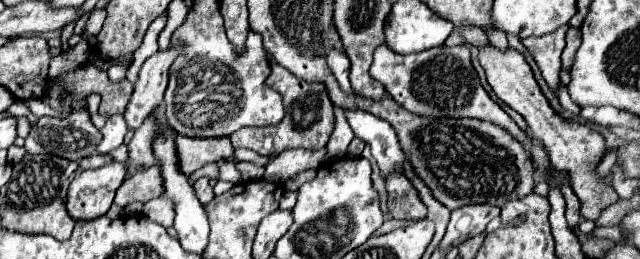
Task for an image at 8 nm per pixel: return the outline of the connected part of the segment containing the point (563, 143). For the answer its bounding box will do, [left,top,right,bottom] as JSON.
[479,46,619,222]

